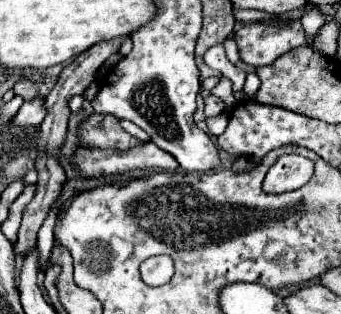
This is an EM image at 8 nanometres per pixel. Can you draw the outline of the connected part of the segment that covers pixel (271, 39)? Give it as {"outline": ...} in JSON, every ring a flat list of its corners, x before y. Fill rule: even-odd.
{"outline":[[299,20,283,22,283,24,269,24,269,22,255,22,241,26,233,40,239,46,239,56,249,66,267,66,273,64,279,56,291,52,305,44,305,32]]}

